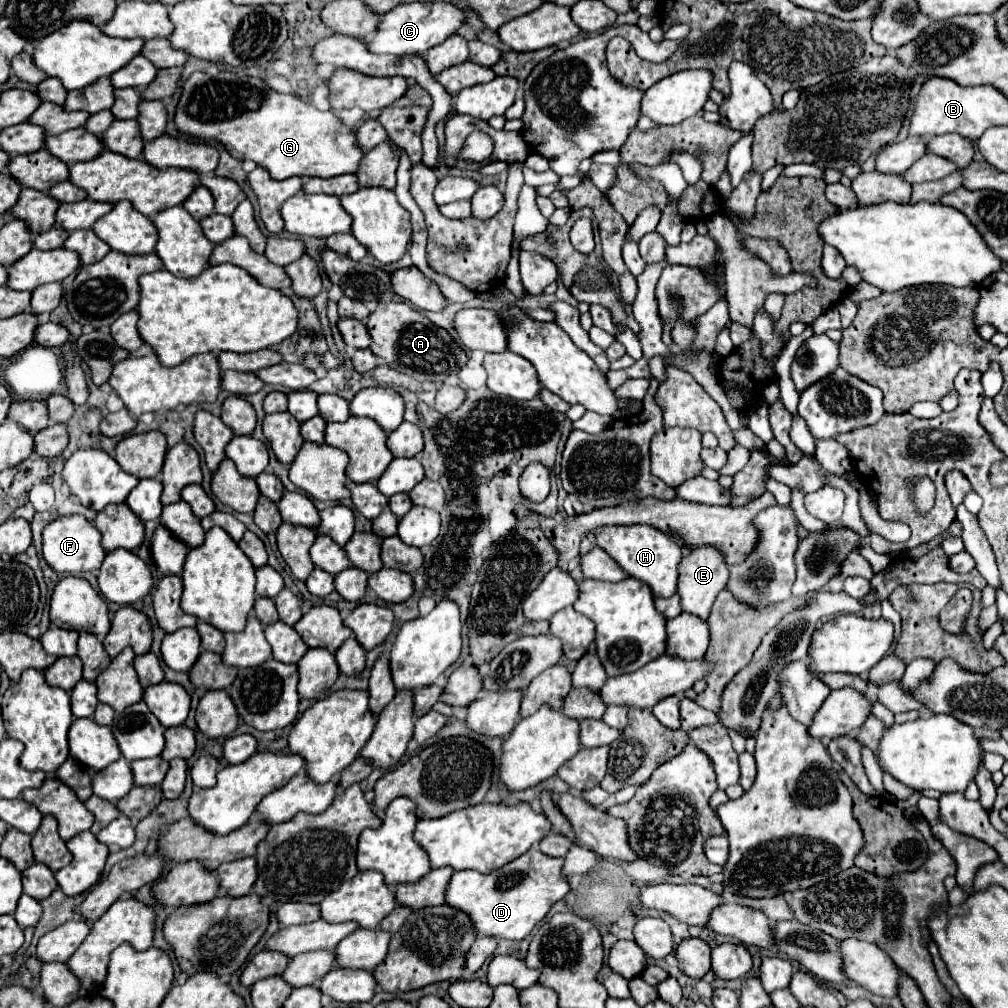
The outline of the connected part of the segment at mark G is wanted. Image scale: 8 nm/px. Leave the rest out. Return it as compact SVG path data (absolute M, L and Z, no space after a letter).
M194 72L182 88L174 118L178 130L202 138L218 140L238 160L254 160L270 172L274 180L290 176L330 178L356 174L364 158L356 132L348 128L332 110L320 112L296 94L272 90L262 78L250 78L230 72L208 76Z

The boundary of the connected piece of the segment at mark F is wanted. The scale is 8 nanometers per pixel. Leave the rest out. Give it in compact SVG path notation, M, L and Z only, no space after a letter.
M62 516L48 524L42 532L44 538L44 560L50 568L56 572L68 572L78 574L82 570L98 570L106 552L102 550L98 530L92 522L88 522L84 516Z

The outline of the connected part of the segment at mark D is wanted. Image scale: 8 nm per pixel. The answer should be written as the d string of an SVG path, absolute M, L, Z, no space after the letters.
M532 848L518 860L512 860L490 874L460 870L452 874L446 890L446 902L454 908L466 910L474 920L478 934L522 940L548 914L548 910L570 892L570 884L562 876L562 866L564 858L552 858L538 848Z

